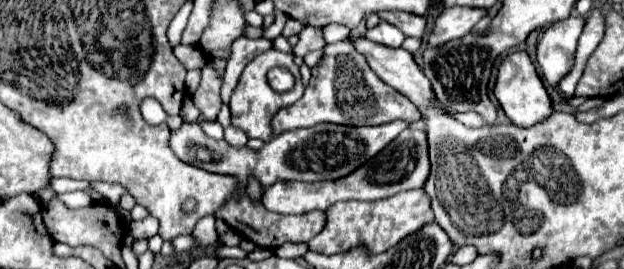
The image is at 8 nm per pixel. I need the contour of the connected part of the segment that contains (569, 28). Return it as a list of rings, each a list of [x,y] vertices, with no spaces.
[[[568,17],[550,25],[538,43],[538,63],[550,85],[558,85],[574,67],[578,37],[586,25],[584,17]]]

